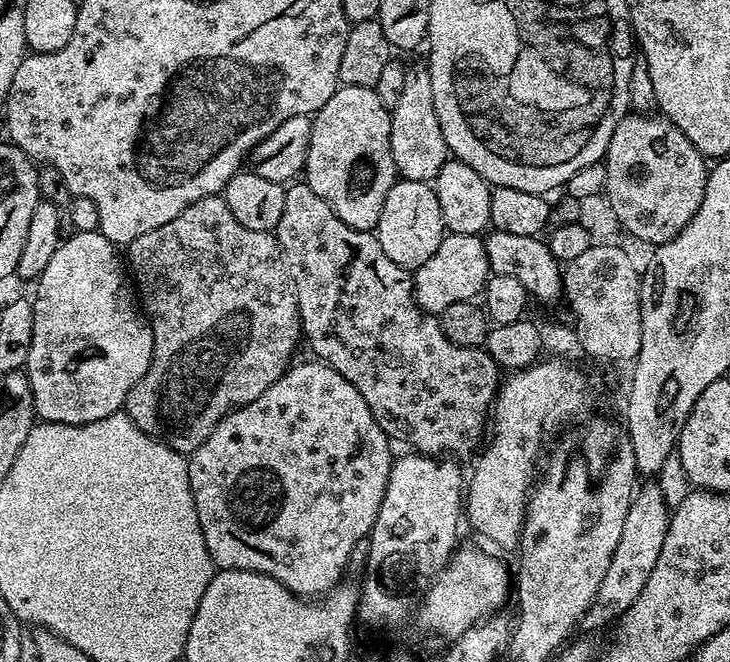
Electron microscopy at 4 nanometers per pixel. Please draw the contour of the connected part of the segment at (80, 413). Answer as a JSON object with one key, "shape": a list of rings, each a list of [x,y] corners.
{"shape":[[[99,230],[94,232],[73,231],[71,235],[69,240],[68,237],[61,239],[58,250],[54,250],[54,258],[50,258],[46,270],[42,270],[39,280],[35,281],[36,296],[31,297],[34,310],[34,342],[30,342],[30,358],[26,365],[26,375],[30,382],[30,390],[34,394],[36,415],[41,421],[49,424],[89,424],[98,422],[102,418],[110,418],[110,414],[121,411],[127,405],[128,392],[140,381],[142,374],[146,374],[152,361],[152,326],[148,323],[145,313],[138,303],[138,296],[130,283],[125,261],[122,259],[121,253],[120,256],[116,253],[119,252],[117,245],[111,244]]]}

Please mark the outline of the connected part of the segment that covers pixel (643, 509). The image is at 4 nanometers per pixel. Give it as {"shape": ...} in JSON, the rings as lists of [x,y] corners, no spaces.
{"shape":[[[641,483],[630,502],[630,510],[627,511],[626,523],[622,528],[622,538],[618,540],[614,558],[610,558],[606,578],[602,578],[602,586],[598,586],[594,602],[580,620],[580,628],[583,631],[592,632],[603,624],[611,625],[619,621],[624,612],[630,610],[630,606],[634,606],[634,598],[642,594],[642,586],[646,586],[646,578],[650,578],[650,570],[654,570],[658,554],[662,554],[662,542],[666,542],[669,515],[670,509],[659,483]]]}

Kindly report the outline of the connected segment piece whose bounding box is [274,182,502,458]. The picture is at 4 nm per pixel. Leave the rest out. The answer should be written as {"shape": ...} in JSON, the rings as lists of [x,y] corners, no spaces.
{"shape":[[[307,182],[289,183],[284,197],[282,222],[278,222],[274,235],[296,291],[306,344],[308,340],[320,355],[317,357],[338,370],[366,398],[366,406],[370,406],[378,426],[393,441],[405,440],[412,447],[409,449],[426,456],[471,457],[485,439],[486,425],[502,383],[502,372],[494,358],[483,347],[463,348],[450,342],[439,319],[422,311],[416,303],[413,273],[386,258],[386,250],[382,250],[372,232],[346,226],[331,206],[310,190]]]}

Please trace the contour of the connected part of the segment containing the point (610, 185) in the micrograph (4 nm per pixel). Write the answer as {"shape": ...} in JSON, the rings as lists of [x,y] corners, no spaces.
{"shape":[[[629,114],[622,118],[622,122],[618,124],[614,130],[614,138],[610,138],[610,146],[607,154],[604,155],[602,163],[606,166],[606,186],[603,195],[608,196],[608,204],[612,207],[612,212],[616,215],[616,220],[633,236],[636,240],[641,240],[644,244],[652,244],[651,246],[659,246],[670,242],[679,234],[681,230],[690,222],[690,218],[694,218],[694,214],[698,214],[698,208],[702,206],[702,198],[706,194],[706,182],[710,171],[709,165],[706,163],[704,155],[696,149],[694,142],[690,142],[690,138],[686,138],[686,134],[682,134],[682,130],[678,130],[678,126],[674,126],[674,122],[665,118],[660,114]]]}

